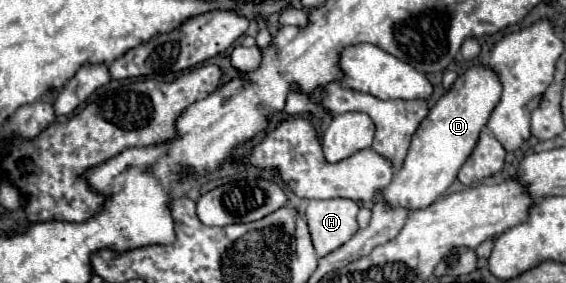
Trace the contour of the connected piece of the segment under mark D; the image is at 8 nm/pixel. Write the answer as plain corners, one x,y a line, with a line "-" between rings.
473,65
459,75
415,131
403,167
395,171
393,181
383,191
385,201
395,207
423,209
441,197
475,149
479,133
487,125
487,117
491,117
491,109
495,109
501,91
503,85
499,85
499,77
485,65

